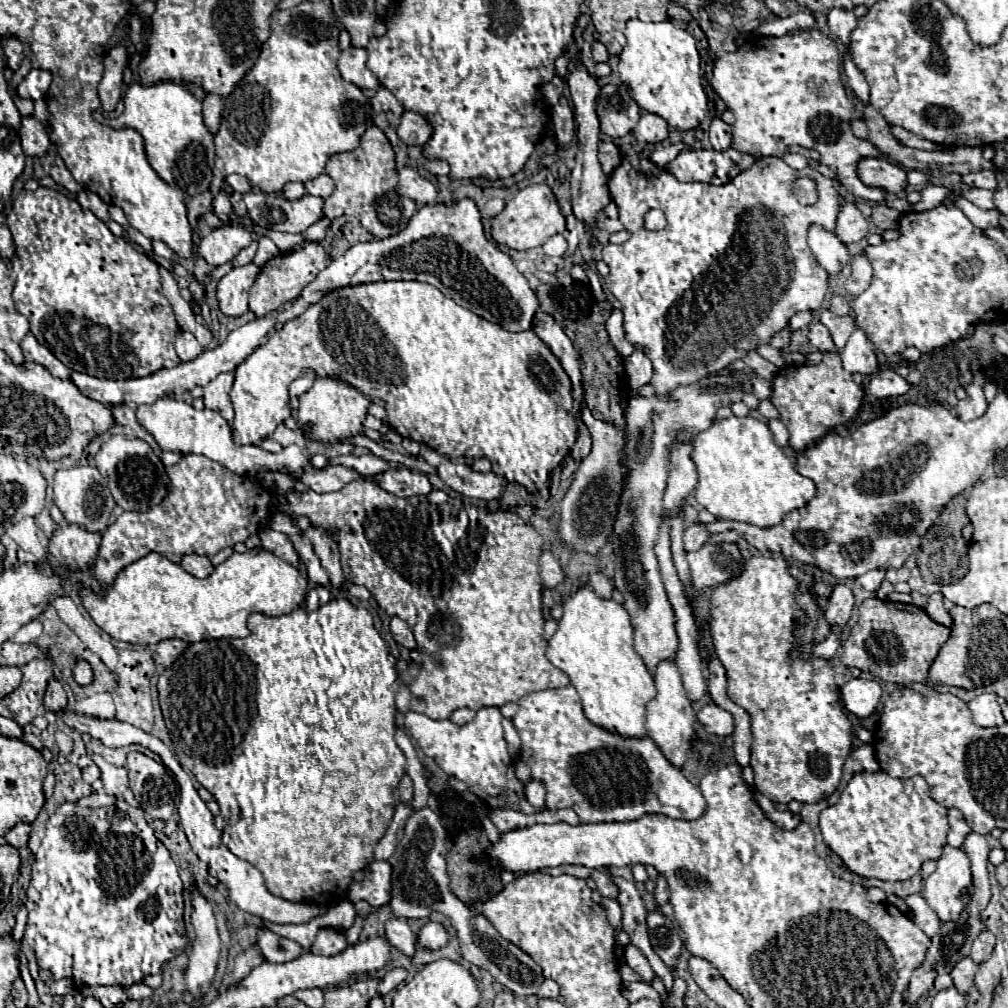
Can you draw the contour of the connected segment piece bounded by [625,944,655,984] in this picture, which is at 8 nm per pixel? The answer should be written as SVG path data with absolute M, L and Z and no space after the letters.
M629 944L629 946L625 948L625 960L627 960L627 964L641 976L641 982L645 982L645 984L651 984L651 982L653 982L655 974L653 974L647 958L641 954L639 948L635 948L633 944Z

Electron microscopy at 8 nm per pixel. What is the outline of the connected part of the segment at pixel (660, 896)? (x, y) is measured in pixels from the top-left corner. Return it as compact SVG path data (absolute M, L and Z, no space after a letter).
M659 876L655 880L655 892L653 892L653 898L655 898L655 904L661 908L663 904L669 902L669 886L667 886L667 880L663 876Z

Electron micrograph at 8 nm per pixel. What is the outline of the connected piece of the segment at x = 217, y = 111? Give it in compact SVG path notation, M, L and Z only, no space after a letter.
M215 94L205 96L203 120L205 120L205 126L209 128L209 132L213 132L213 134L219 130L219 124L221 124L221 108L223 108L223 102L219 96L215 96Z

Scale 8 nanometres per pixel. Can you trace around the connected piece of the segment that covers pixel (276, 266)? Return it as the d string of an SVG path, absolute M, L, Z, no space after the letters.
M307 242L299 252L289 252L271 258L259 272L255 284L249 290L249 310L255 312L255 316L265 316L273 310L277 310L287 300L293 300L301 294L301 290L315 280L317 272L329 264L329 256L325 254L323 246L319 242Z

